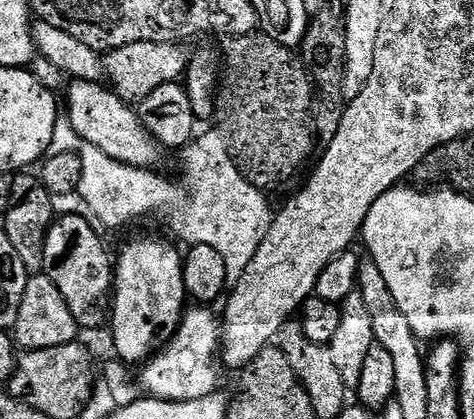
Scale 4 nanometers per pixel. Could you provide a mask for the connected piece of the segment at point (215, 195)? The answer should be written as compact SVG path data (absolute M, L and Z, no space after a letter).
M65 114L59 115L56 130L52 130L50 152L78 153L82 163L82 174L78 183L77 195L82 196L83 202L86 203L87 210L85 209L85 211L103 229L105 229L104 227L122 228L125 224L132 223L137 216L150 216L153 212L159 212L170 223L171 230L183 240L183 245L212 246L212 250L216 250L220 254L220 258L224 258L224 270L228 270L226 283L230 286L237 284L239 278L244 274L244 270L248 270L248 262L252 262L252 258L256 258L256 250L260 250L260 242L264 242L276 215L275 209L273 207L270 209L270 204L266 201L269 200L267 193L252 186L252 182L248 182L248 178L244 178L244 174L240 174L230 153L228 142L218 130L206 132L203 136L202 133L195 135L194 139L181 149L182 181L174 180L171 184L168 177L161 176L161 171L133 168L124 162L116 162L112 158L108 158L108 154L104 154L104 150L96 150L96 146L84 142L84 138L80 138L80 134L76 134L76 130L72 128L70 117Z

